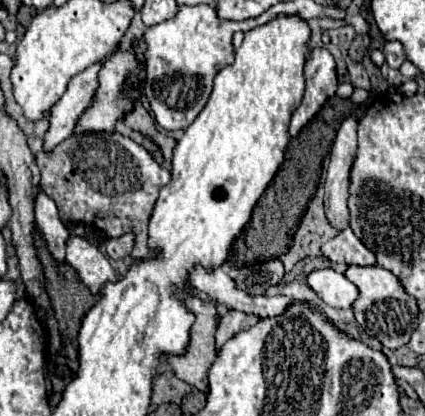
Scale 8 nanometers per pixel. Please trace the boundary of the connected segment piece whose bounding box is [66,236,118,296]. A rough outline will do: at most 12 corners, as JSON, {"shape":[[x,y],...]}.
{"shape":[[80,236],[66,262],[94,296],[118,280],[108,258]]}

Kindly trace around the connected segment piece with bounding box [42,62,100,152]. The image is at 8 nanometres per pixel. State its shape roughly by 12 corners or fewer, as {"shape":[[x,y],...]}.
{"shape":[[96,62],[70,80],[50,110],[42,150],[72,134],[98,88]]}

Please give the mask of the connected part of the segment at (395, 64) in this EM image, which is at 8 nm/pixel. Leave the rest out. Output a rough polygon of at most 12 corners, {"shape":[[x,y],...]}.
{"shape":[[386,42],[384,52],[390,68],[400,68],[406,60],[400,42]]}

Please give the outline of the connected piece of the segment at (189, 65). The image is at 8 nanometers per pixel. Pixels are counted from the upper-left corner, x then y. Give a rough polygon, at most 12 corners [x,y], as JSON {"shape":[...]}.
{"shape":[[180,6],[144,34],[144,94],[164,130],[200,114],[234,62],[232,22]]}

